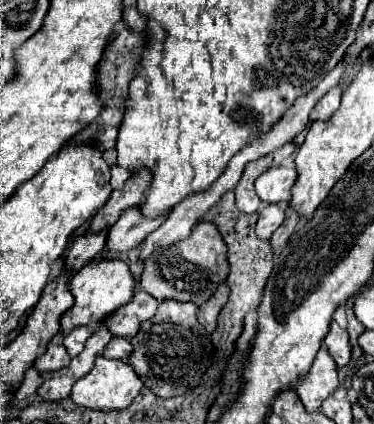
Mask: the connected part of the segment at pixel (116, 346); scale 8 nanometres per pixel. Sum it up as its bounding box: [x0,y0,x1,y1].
[102,337,132,359]

